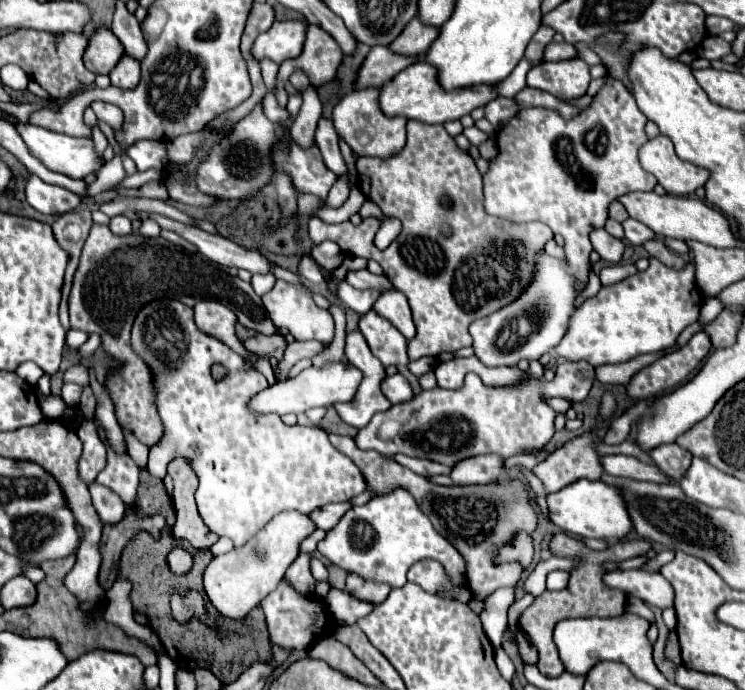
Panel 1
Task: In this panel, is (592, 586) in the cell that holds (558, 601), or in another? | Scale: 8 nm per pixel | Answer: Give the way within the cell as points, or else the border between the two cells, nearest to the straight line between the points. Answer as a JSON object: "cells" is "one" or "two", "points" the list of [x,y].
{"cells":"one","points":[[568,597],[587,593]]}

